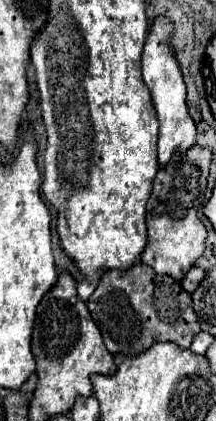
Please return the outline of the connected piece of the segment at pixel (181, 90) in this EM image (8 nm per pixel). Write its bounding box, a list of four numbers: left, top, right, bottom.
[143,17,195,167]

